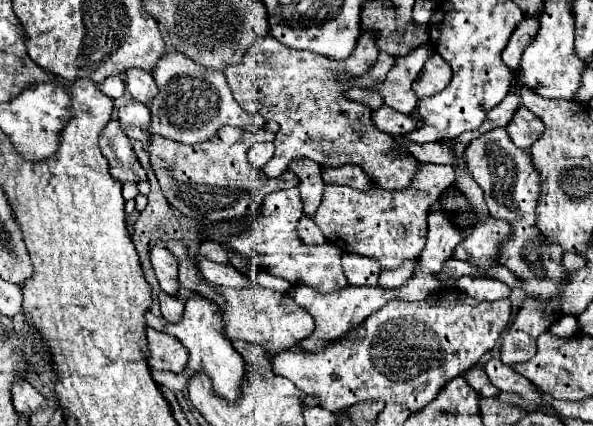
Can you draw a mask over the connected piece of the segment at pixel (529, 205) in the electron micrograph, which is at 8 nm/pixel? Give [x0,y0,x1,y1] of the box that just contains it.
[462,128,570,302]

